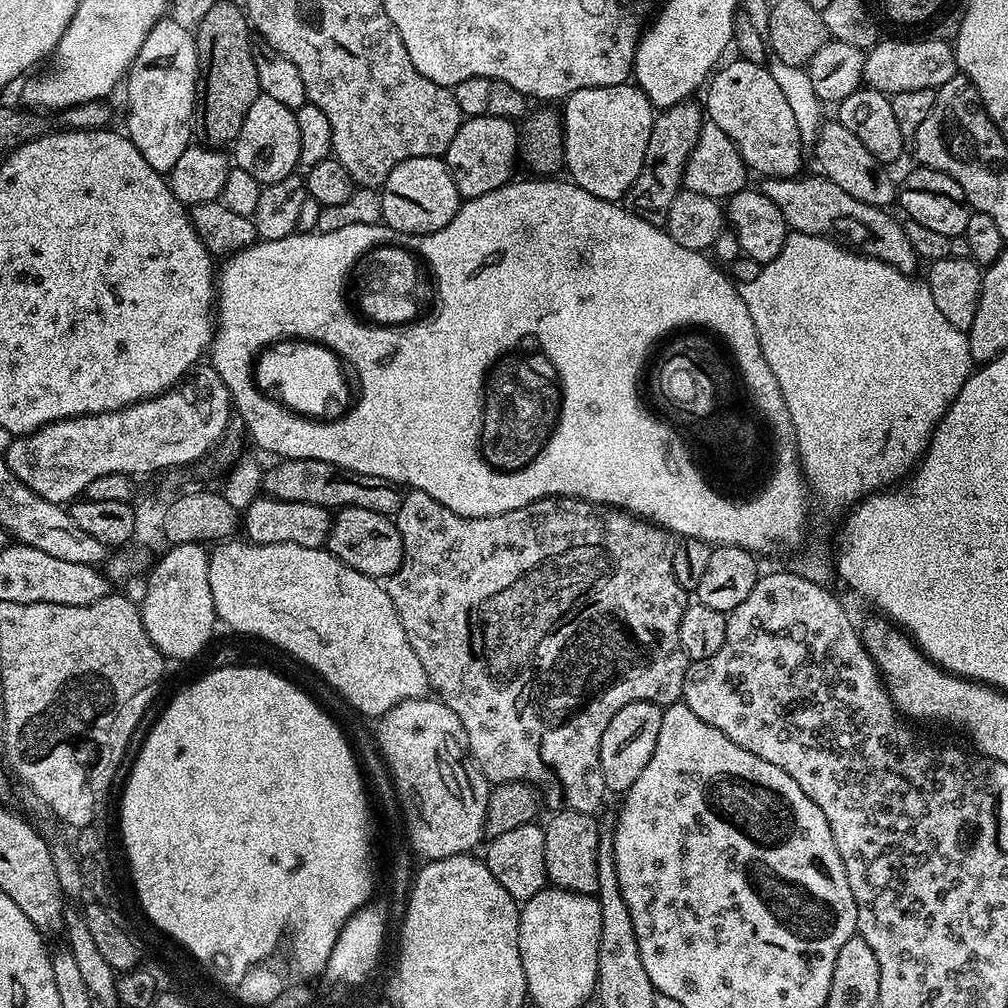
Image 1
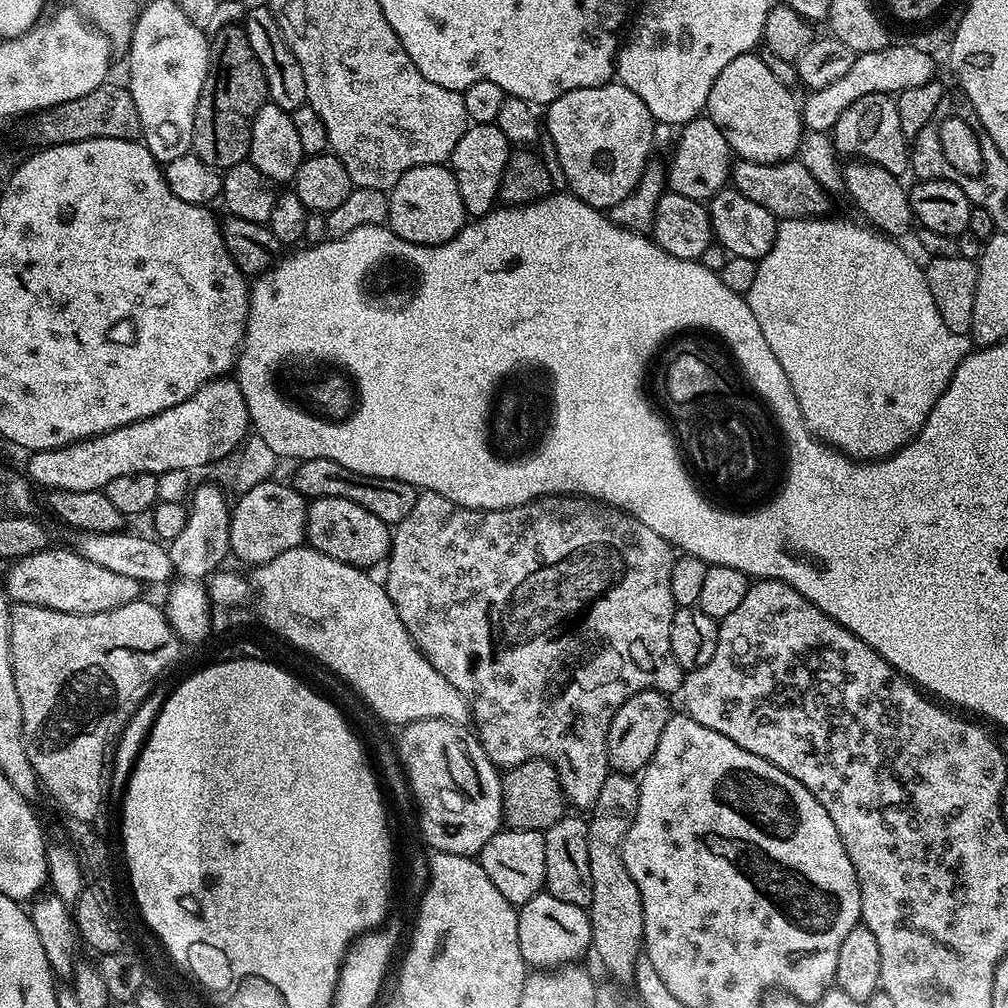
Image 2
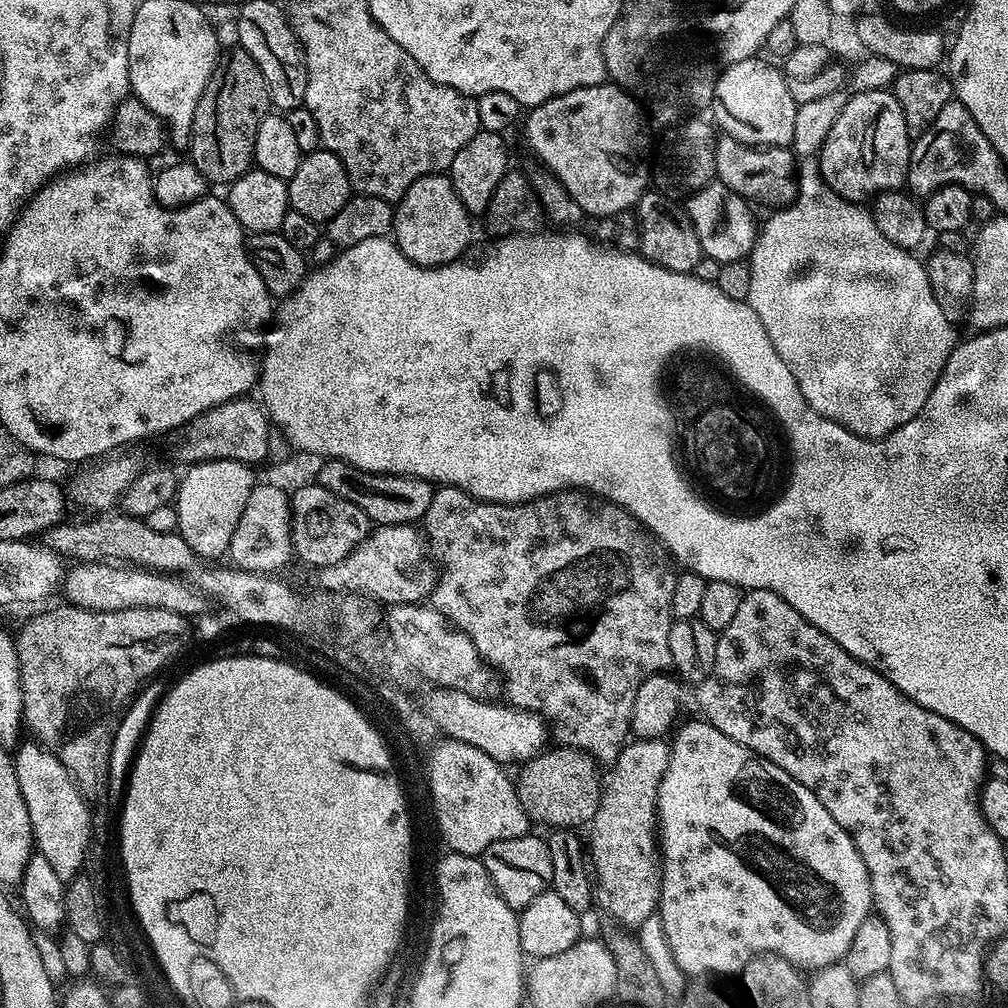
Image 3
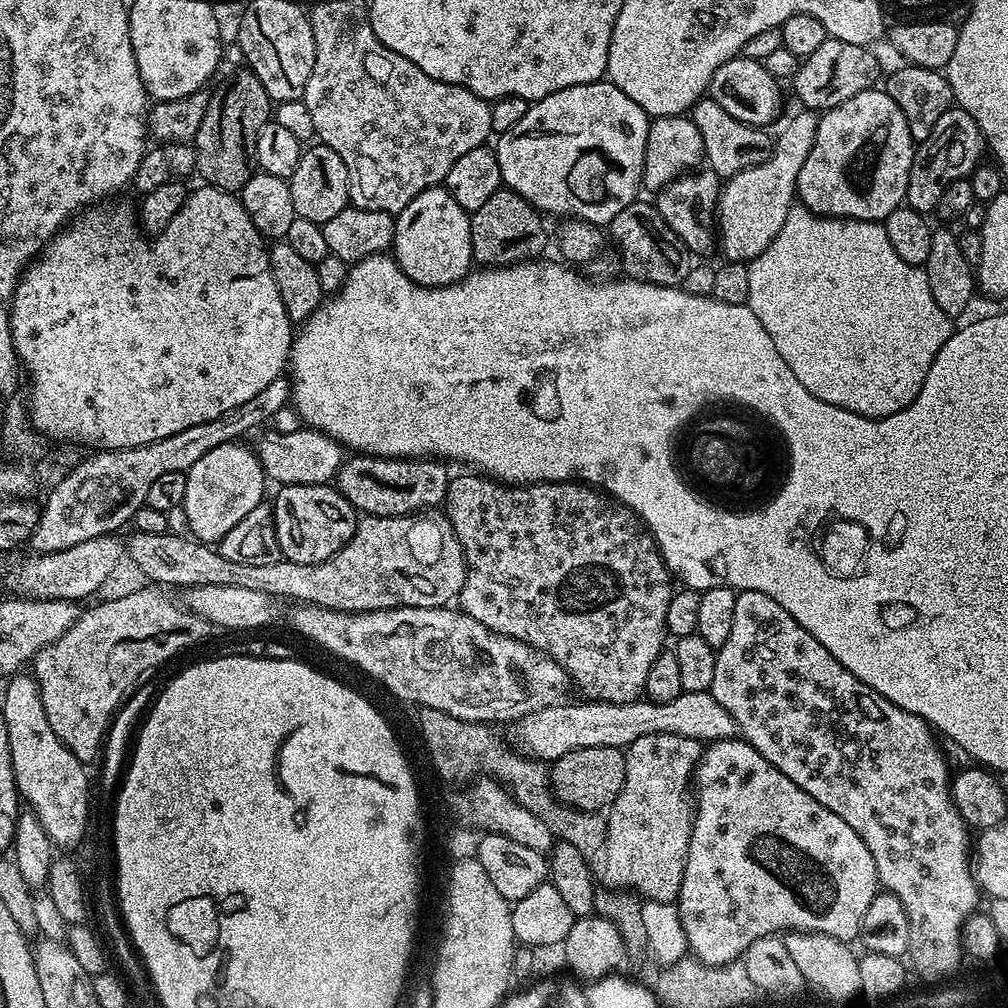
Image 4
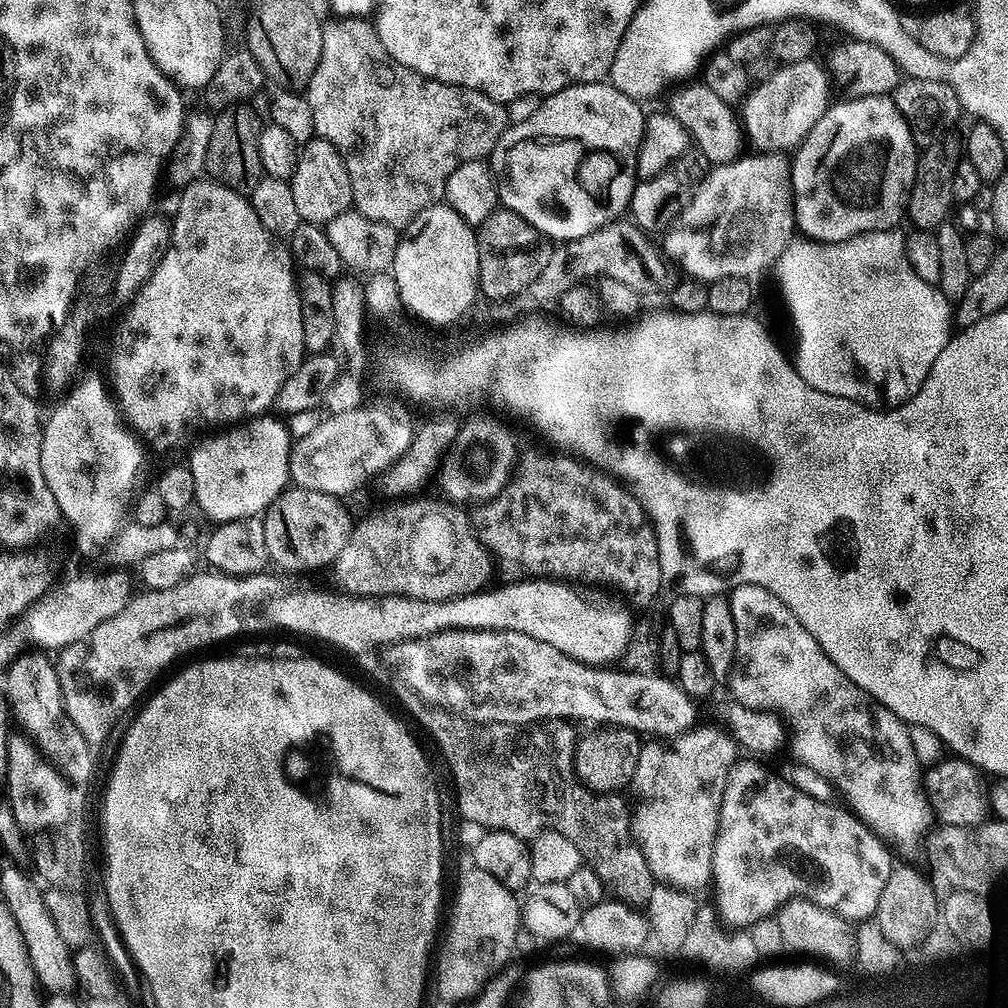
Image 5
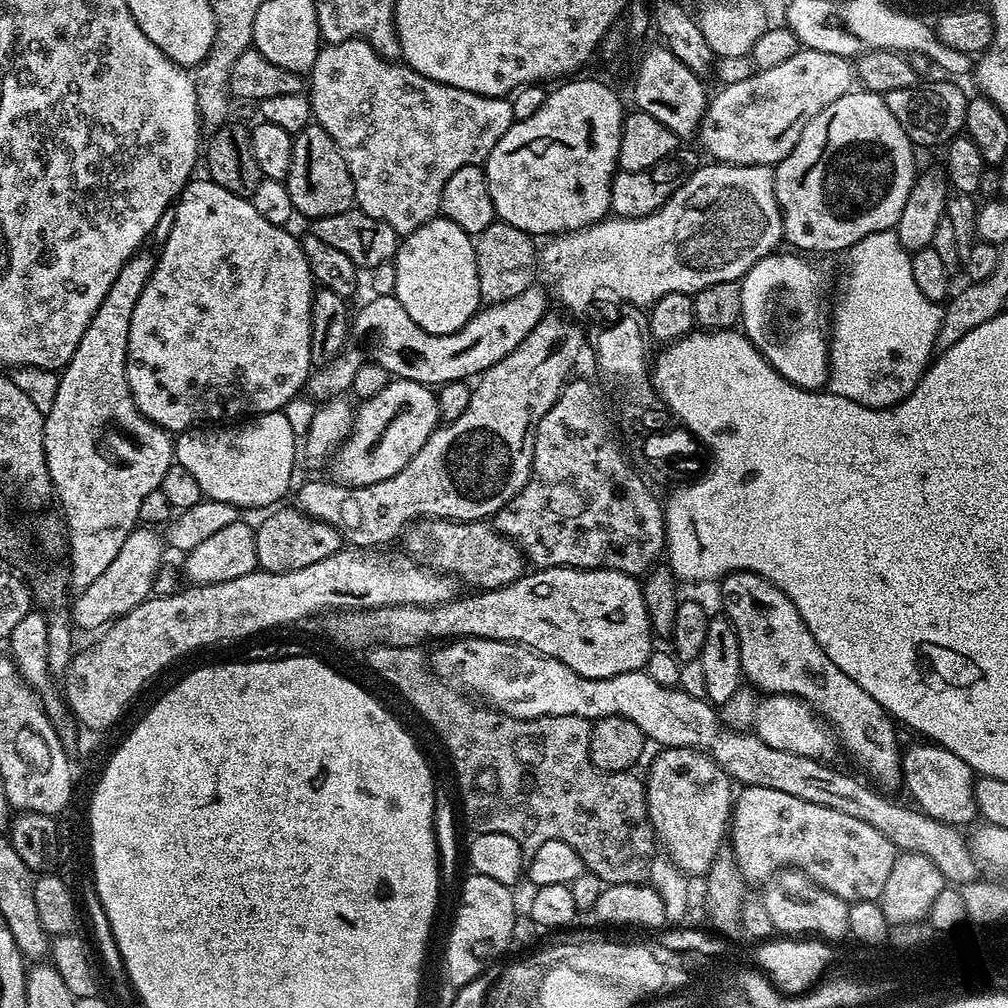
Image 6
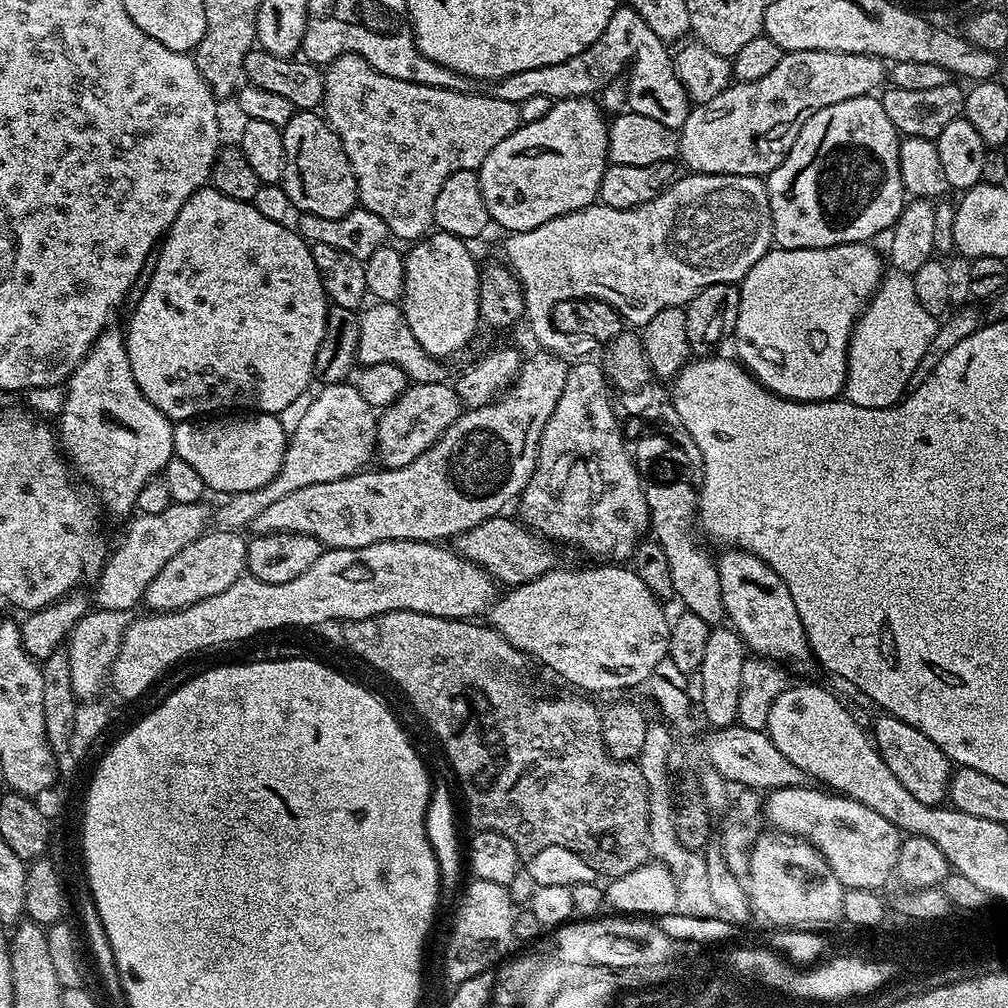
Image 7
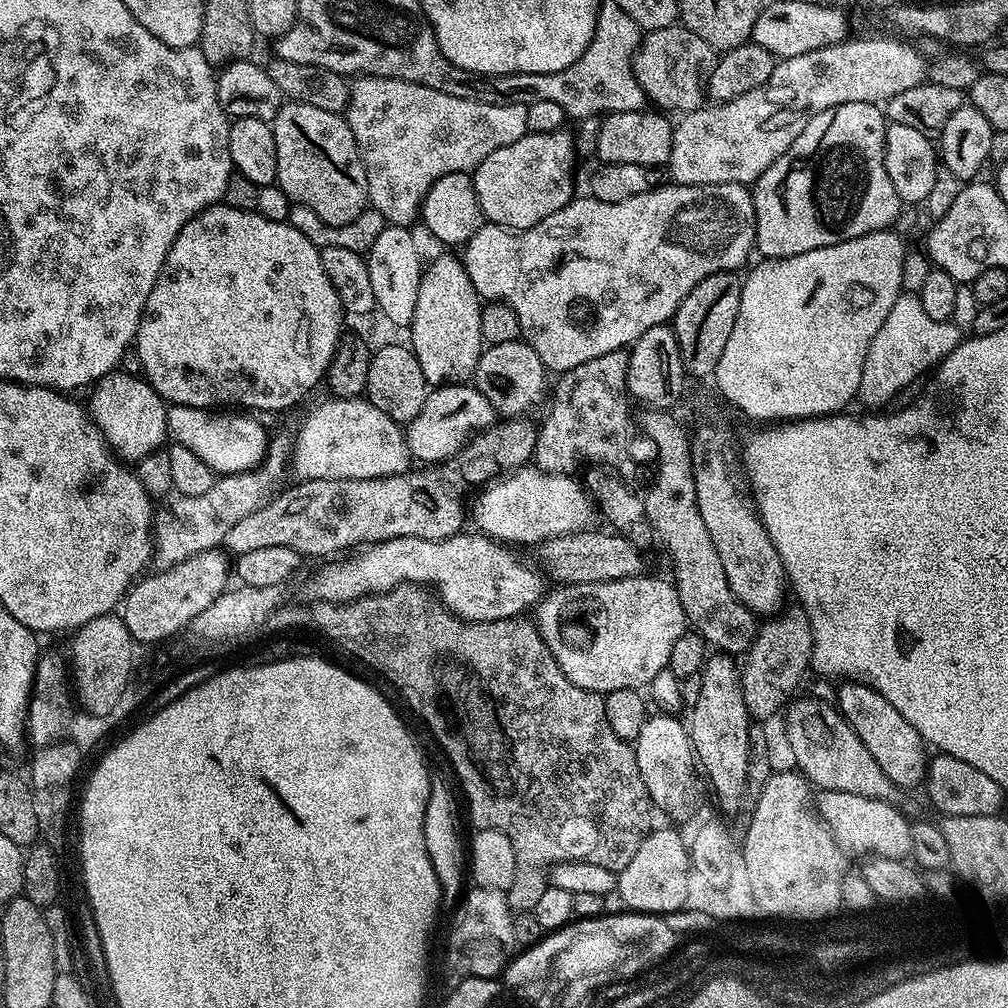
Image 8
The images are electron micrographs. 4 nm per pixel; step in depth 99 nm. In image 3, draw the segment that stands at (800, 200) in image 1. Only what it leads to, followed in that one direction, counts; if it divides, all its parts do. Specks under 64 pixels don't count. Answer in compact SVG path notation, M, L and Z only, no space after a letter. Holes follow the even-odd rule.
M724 134L716 141L714 160L716 180L734 190L734 194L738 194L746 201L755 202L757 205L760 203L783 206L791 204L796 198L798 157L791 147L757 148Z

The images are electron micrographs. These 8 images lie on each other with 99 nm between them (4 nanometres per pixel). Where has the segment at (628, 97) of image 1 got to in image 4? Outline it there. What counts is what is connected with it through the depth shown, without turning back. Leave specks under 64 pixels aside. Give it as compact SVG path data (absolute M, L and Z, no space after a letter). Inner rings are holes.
M607 79L558 90L529 103L524 117L513 128L495 137L494 151L503 187L526 198L526 202L549 217L573 216L586 223L611 225L614 217L637 199L639 192L636 191L641 191L649 123L649 115L634 102L634 98L626 98L626 94Z

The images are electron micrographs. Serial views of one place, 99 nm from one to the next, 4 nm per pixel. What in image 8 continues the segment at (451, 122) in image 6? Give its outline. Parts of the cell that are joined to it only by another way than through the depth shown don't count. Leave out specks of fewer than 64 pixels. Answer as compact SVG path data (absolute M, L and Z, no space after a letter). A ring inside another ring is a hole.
M357 75L355 79L351 81L348 89L346 119L350 130L354 134L356 147L360 149L360 157L366 170L369 205L376 208L378 214L382 214L382 218L389 225L411 225L411 220L413 219L415 221L417 217L419 217L420 207L424 204L426 194L430 190L430 186L434 186L434 182L438 182L438 178L442 178L446 174L454 174L455 172L475 173L477 166L486 158L490 158L490 154L494 154L494 150L502 150L502 146L510 146L510 142L518 142L518 138L528 135L528 123L526 122L527 113L528 105L526 104L487 104L486 102L478 102L470 98L454 98L450 94L442 94L438 90L430 90L426 86L415 84L409 80L386 78L385 76Z

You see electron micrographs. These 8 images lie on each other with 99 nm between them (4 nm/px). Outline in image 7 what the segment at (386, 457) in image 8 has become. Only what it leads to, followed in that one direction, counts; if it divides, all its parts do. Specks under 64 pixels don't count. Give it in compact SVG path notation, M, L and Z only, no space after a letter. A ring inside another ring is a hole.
M348 382L341 384L325 385L320 394L316 394L310 407L299 423L296 432L290 435L287 450L284 452L282 466L278 474L258 490L237 492L231 495L216 512L213 527L219 532L237 532L255 523L258 514L262 514L271 503L278 502L281 498L286 498L287 494L292 494L300 490L303 486L317 485L318 482L336 481L338 478L352 476L361 471L370 456L373 455L376 445L376 421L377 415L374 409L362 398L355 385Z

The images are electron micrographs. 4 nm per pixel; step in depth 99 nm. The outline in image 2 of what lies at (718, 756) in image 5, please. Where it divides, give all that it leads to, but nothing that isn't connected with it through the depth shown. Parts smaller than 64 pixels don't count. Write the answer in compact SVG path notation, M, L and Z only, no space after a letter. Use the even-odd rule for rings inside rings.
M612 772L606 782L602 782L602 794L598 794L598 802L587 817L592 883L592 948L600 955L605 970L612 975L609 977L621 986L628 986L637 979L635 964L644 943L642 894L638 894L638 886L634 886L634 878L630 878L620 856L624 835L636 813L639 793L640 785L631 775Z

